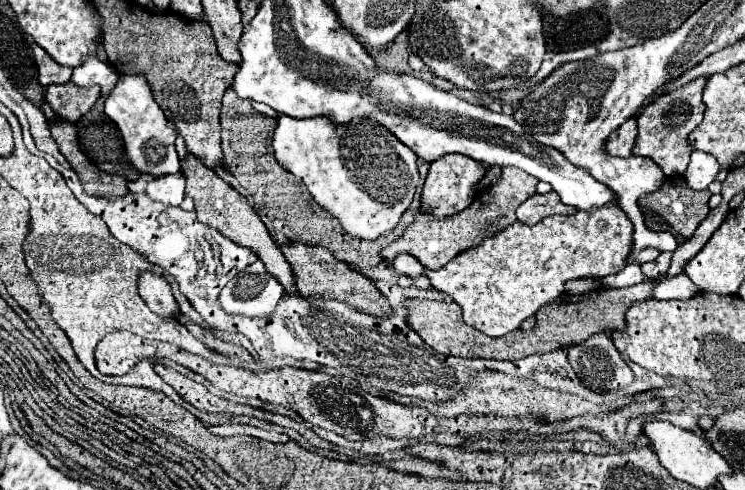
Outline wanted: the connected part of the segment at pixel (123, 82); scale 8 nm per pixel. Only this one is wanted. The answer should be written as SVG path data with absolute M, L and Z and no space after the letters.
M141 75L119 77L115 89L105 99L105 115L119 127L127 157L139 173L161 177L179 171L179 157L175 151L175 125L163 115L161 107L151 95L147 81Z

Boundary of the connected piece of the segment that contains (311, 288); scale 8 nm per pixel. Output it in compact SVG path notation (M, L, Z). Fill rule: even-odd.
M289 243L281 247L285 259L291 263L293 273L297 277L297 291L305 297L305 299L337 299L343 303L349 303L349 307L361 311L361 313L369 313L375 317L381 315L393 315L393 309L389 307L389 301L385 301L385 295L381 295L381 291L377 291L377 287L373 287L373 281L369 277L365 277L363 273L355 271L353 267L349 267L347 263L337 261L329 249L325 247L309 247L303 243Z

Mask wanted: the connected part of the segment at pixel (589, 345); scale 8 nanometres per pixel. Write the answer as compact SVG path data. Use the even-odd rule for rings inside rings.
M597 333L593 337L589 337L587 341L569 347L569 363L573 367L573 371L577 373L581 385L585 385L587 389L593 391L617 391L617 389L625 389L627 385L631 385L635 381L631 367L623 361L621 353L617 351L617 347L613 345L613 341L609 339L607 333Z

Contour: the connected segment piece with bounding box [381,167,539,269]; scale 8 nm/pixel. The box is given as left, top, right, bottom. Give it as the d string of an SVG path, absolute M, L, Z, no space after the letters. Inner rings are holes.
M503 167L501 181L489 189L479 191L479 195L475 195L473 203L465 211L453 217L445 217L445 219L431 219L427 215L417 215L415 221L405 229L405 233L395 243L391 243L387 249L381 251L381 257L389 265L393 265L393 259L397 255L409 253L419 263L423 263L427 269L441 269L445 263L457 257L457 253L463 253L469 247L483 243L487 237L493 237L495 233L507 229L517 219L515 217L517 207L535 193L537 183L539 183L537 177L517 167Z

